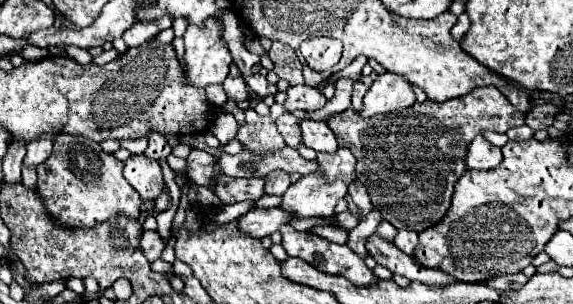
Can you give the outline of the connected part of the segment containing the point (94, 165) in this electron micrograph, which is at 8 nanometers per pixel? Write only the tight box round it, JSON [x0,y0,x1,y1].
[37,135,141,227]

